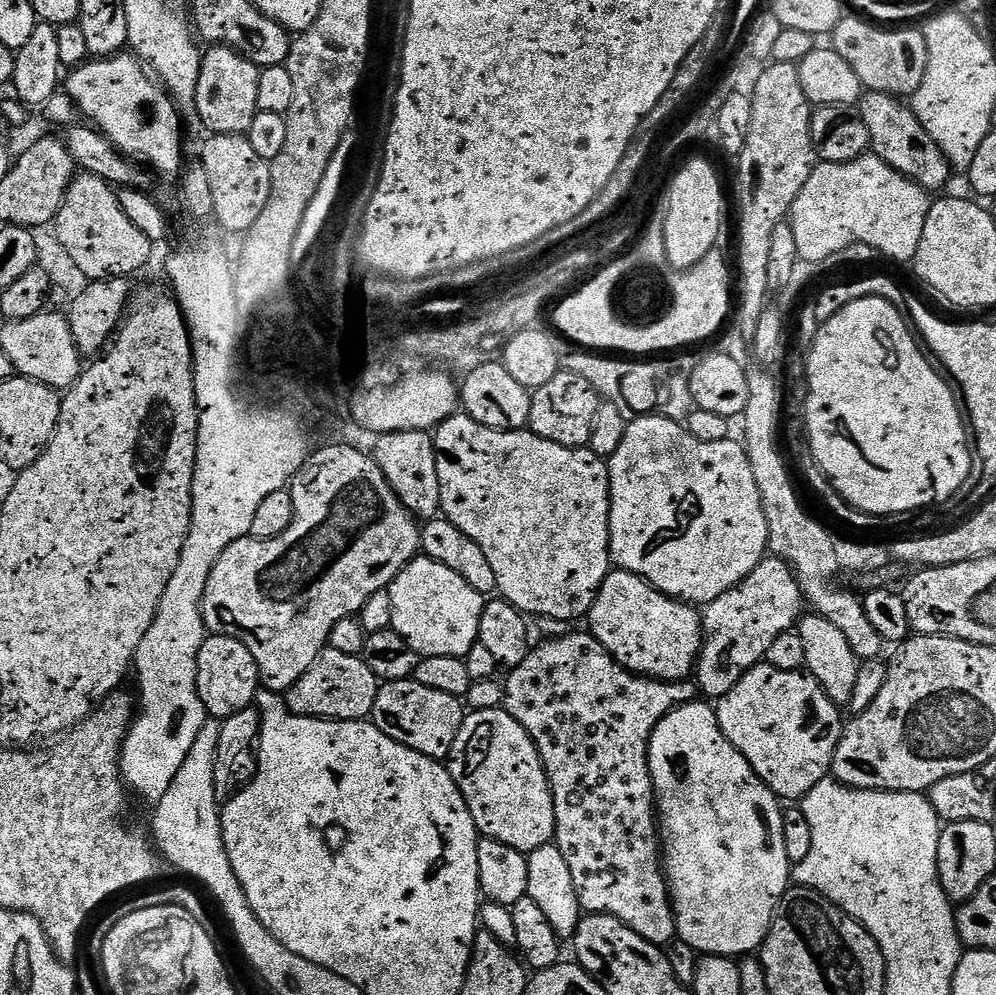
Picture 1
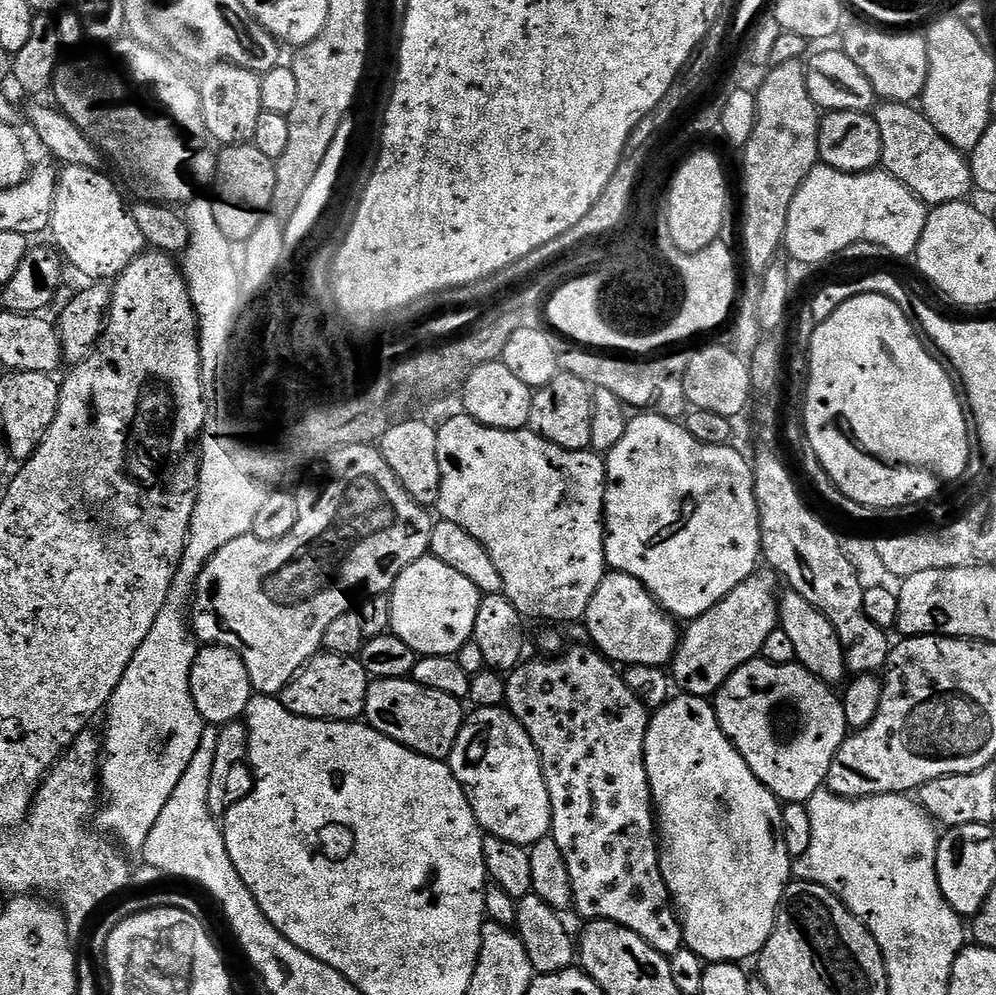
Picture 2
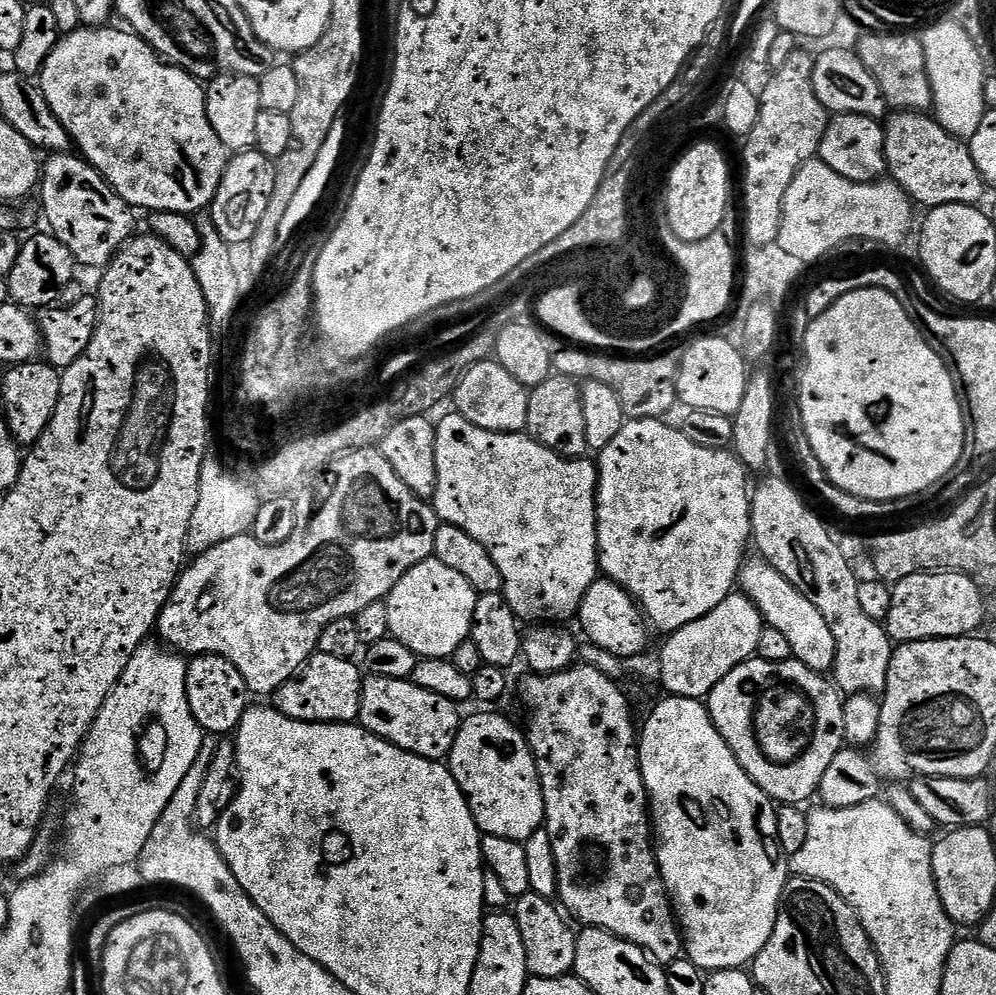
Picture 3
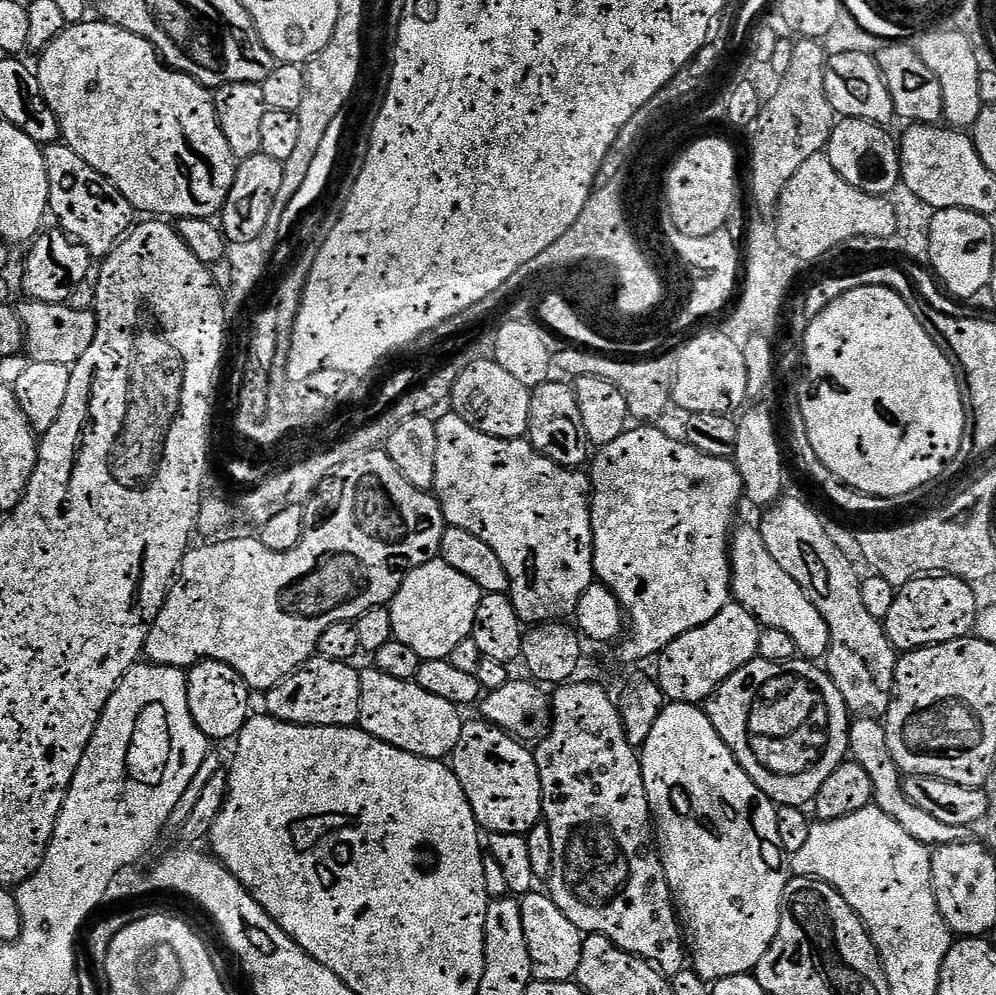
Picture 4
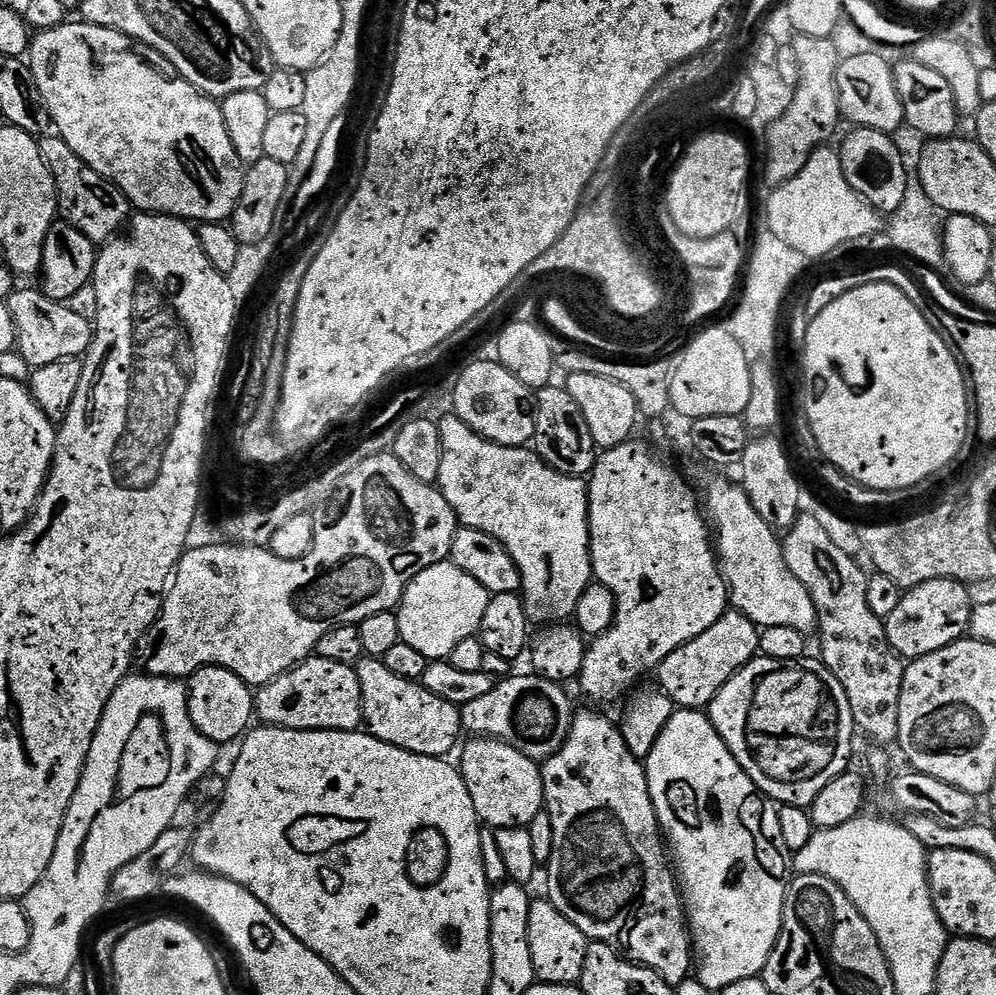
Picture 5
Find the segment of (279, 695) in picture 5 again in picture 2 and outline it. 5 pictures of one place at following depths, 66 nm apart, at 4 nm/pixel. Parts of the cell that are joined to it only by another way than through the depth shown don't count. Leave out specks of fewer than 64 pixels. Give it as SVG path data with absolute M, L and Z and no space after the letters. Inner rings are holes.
M317 654L296 673L296 677L278 693L278 699L290 714L311 720L356 722L364 715L370 677L355 656Z

